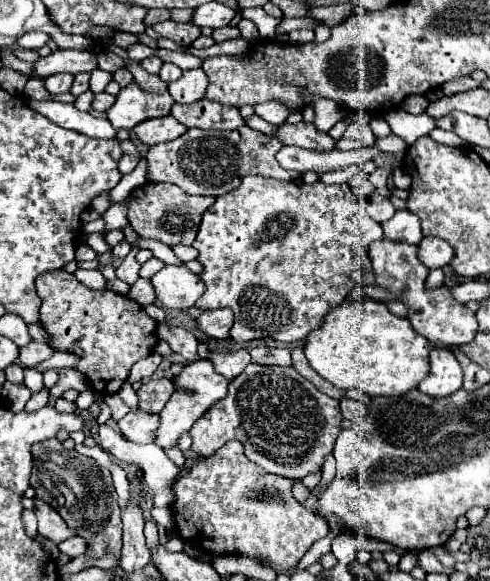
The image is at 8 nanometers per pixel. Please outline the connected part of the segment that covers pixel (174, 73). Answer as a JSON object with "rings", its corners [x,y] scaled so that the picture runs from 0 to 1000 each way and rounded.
{"rings":[[[335,107],[331,117],[327,117],[327,134],[335,141],[355,141],[371,131],[371,120],[359,114],[359,110],[347,110],[347,107]]]}

